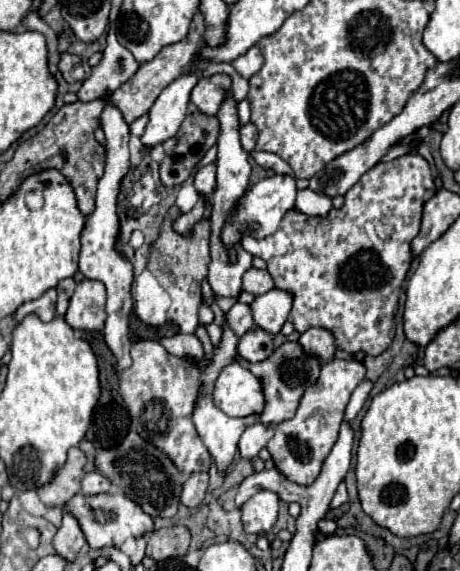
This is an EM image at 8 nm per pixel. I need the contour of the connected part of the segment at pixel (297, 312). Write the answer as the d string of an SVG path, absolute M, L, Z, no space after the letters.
M404 155L394 161L380 161L344 195L344 207L332 209L328 217L308 217L296 209L288 211L278 231L264 239L244 237L242 247L256 257L262 257L268 265L278 289L286 289L294 295L290 321L294 329L304 333L310 327L322 327L338 337L338 347L346 353L364 351L366 355L384 353L394 335L394 315L398 311L398 295L402 281L410 269L412 249L410 243L420 231L422 207L434 197L436 185L430 173L430 165L422 155Z

